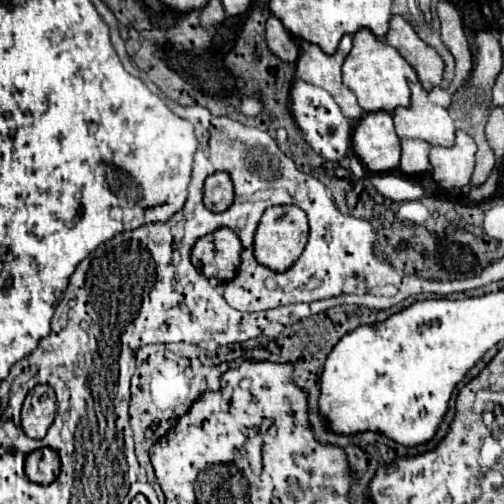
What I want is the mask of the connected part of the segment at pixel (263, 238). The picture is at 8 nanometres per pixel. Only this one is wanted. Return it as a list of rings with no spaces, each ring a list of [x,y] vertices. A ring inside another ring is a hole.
[[[271,206],[263,212],[261,222],[257,226],[257,232],[255,232],[255,242],[253,242],[255,260],[275,272],[283,272],[303,252],[303,246],[307,244],[307,234],[309,234],[309,224],[307,224],[307,216],[303,214],[301,208],[297,208],[297,206]]]

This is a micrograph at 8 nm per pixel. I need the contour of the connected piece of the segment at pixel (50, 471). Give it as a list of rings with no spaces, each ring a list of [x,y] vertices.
[[[39,448],[25,458],[25,476],[35,484],[51,484],[61,470],[61,462],[55,450]]]

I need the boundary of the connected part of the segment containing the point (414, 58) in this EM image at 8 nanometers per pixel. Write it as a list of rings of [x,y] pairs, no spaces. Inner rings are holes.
[[[391,16],[385,42],[397,48],[399,54],[415,68],[425,90],[439,86],[443,76],[443,60],[429,44],[425,44],[415,34],[415,30],[407,20],[403,20],[401,16]]]

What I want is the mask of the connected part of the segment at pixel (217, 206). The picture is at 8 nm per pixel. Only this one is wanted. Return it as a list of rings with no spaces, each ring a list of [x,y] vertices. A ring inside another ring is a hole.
[[[215,172],[207,176],[203,184],[203,204],[211,212],[227,210],[227,206],[231,206],[231,198],[233,198],[233,186],[229,174]]]

